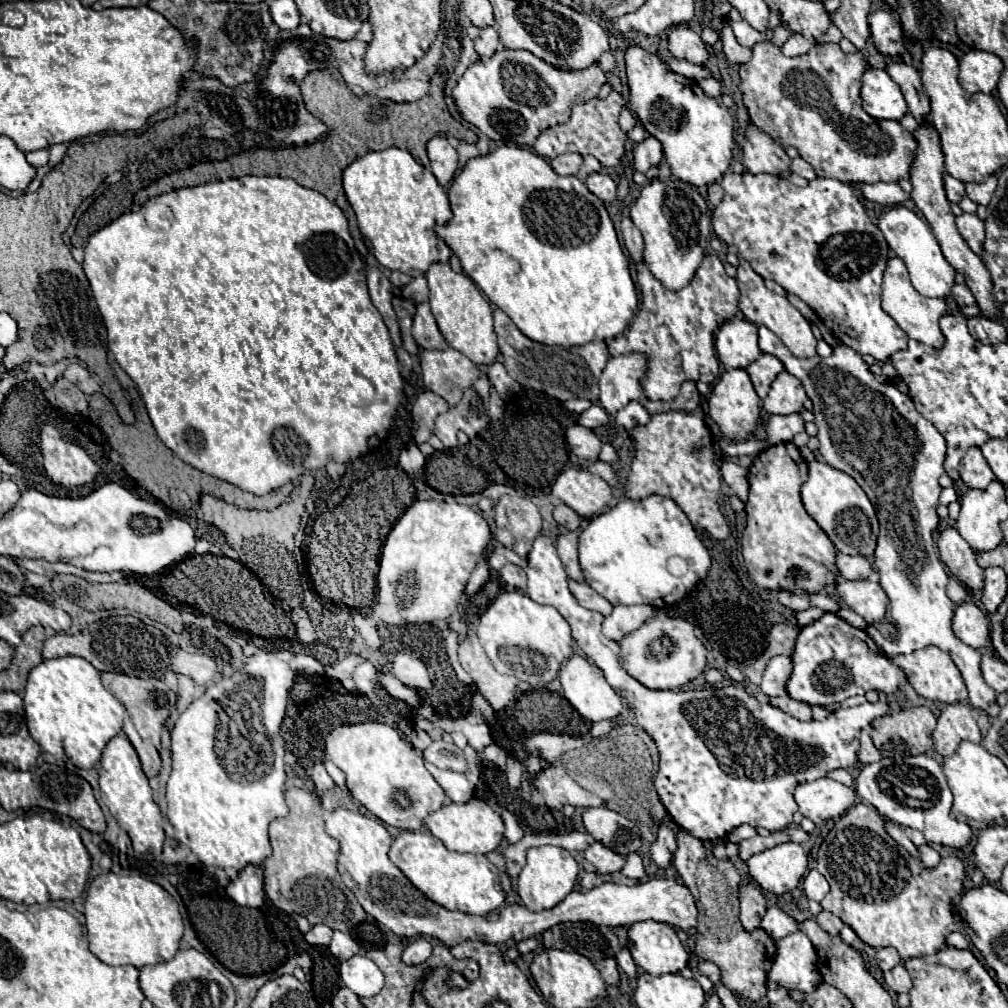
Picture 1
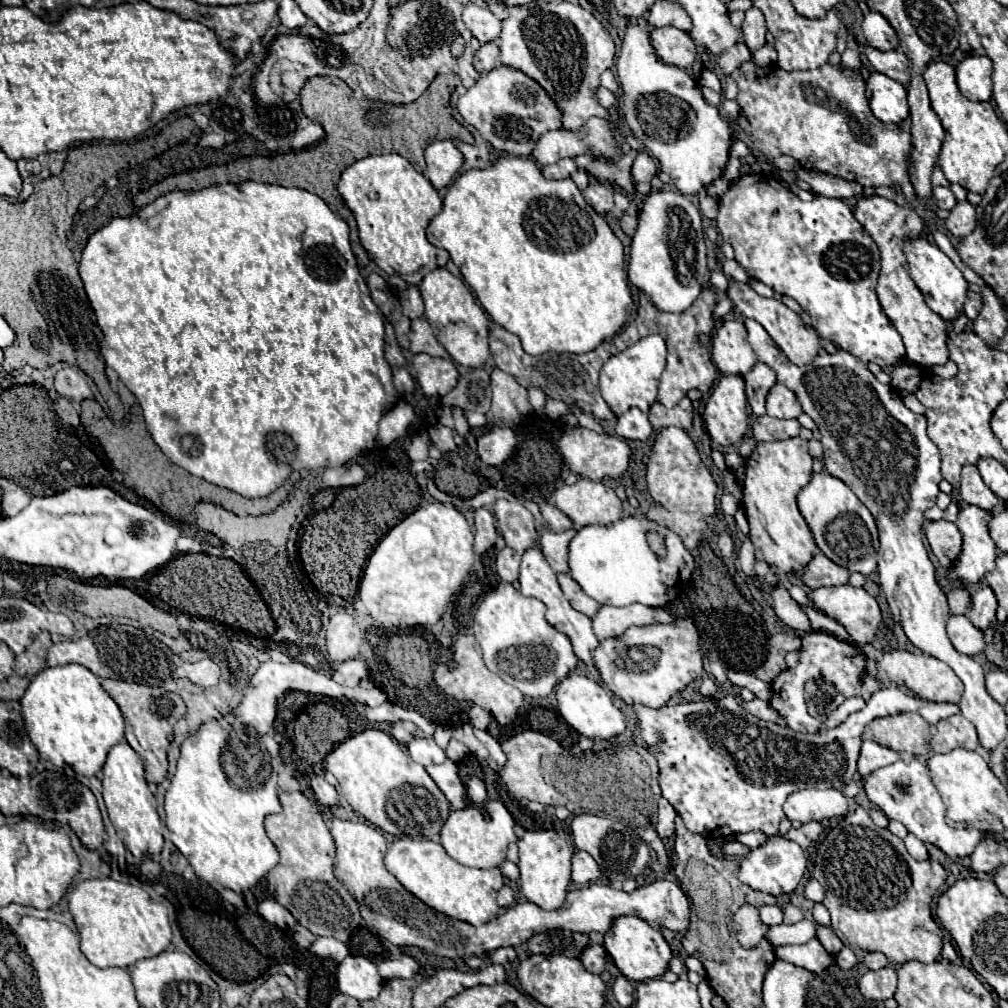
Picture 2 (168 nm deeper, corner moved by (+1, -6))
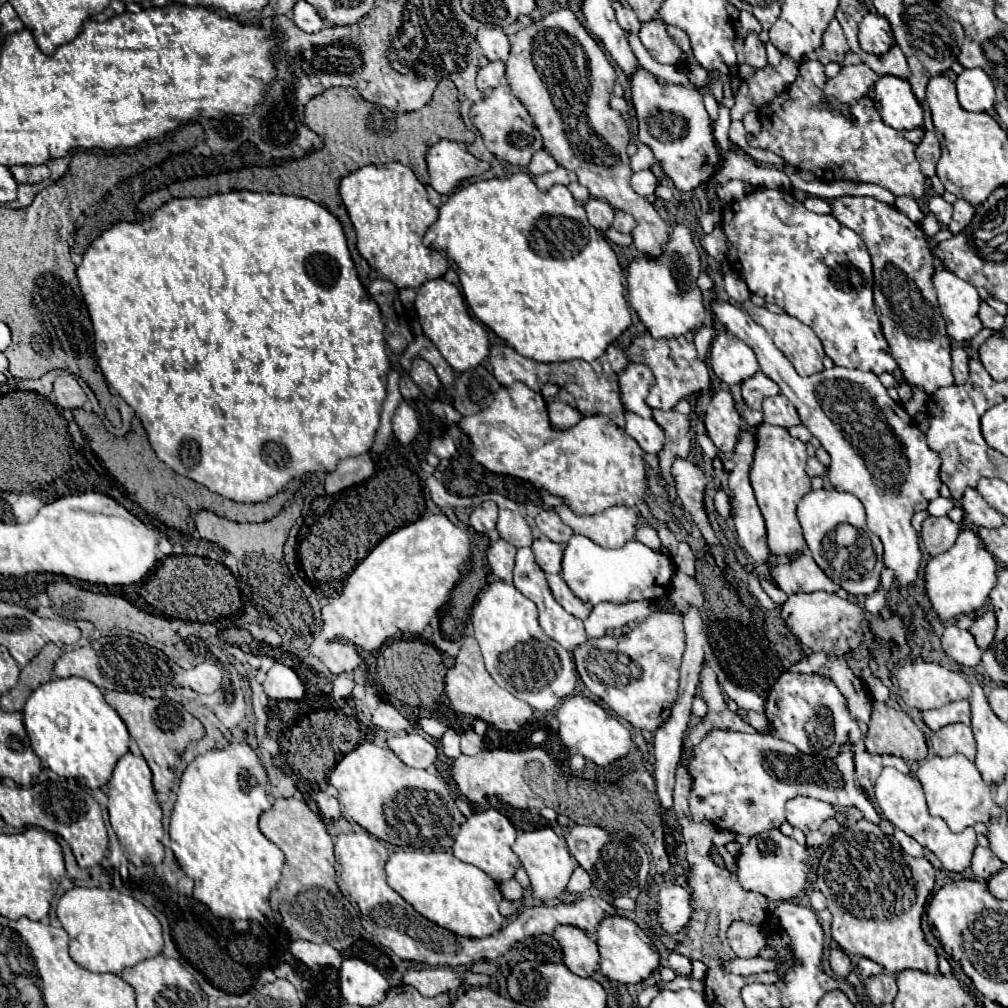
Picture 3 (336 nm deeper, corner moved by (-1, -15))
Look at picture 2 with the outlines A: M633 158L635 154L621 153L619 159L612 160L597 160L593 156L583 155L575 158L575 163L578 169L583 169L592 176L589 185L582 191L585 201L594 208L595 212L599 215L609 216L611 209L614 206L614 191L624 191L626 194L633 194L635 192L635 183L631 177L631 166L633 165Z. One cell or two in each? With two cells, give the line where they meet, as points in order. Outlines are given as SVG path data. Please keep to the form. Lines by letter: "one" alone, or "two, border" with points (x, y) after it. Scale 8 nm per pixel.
A: two, border (592, 177), (594, 176), (601, 181), (609, 182), (616, 188)

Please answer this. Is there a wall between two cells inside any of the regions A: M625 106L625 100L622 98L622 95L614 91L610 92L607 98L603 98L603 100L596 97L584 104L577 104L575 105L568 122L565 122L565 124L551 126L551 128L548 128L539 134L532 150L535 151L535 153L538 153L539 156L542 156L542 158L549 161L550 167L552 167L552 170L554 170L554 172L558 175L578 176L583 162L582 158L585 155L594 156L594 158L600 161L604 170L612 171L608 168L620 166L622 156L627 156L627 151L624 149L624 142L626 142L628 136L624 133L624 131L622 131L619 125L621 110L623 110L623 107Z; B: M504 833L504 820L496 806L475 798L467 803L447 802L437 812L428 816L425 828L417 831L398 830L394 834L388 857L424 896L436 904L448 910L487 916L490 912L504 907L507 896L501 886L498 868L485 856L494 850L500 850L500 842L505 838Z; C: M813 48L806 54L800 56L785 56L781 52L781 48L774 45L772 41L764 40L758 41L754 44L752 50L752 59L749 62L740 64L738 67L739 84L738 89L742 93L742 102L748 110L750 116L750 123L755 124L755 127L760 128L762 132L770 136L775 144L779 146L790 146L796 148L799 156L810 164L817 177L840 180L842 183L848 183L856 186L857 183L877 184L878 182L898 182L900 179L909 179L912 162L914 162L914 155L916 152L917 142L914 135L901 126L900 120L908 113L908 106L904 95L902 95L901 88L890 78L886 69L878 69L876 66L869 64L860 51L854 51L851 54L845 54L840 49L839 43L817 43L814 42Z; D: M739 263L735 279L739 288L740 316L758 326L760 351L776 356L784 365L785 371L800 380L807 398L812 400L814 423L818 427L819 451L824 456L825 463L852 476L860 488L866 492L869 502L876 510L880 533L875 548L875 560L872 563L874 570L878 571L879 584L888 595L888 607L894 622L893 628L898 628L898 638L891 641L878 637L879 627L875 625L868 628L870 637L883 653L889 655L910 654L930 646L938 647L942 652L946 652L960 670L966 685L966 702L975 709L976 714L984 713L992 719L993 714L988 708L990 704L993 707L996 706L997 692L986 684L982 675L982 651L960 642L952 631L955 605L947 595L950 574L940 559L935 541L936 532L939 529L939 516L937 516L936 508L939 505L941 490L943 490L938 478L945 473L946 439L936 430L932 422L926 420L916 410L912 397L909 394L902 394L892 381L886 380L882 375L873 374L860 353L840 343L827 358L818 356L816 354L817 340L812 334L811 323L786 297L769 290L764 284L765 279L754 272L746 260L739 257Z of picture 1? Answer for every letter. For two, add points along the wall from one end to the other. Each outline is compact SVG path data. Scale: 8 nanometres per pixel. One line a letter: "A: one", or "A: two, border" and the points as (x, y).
A: two, border (582, 156), (577, 152), (562, 153), (549, 161)
B: two, border (425, 828), (452, 851), (484, 855)
C: two, border (869, 67), (861, 76), (860, 98), (863, 109), (878, 119), (898, 121)
D: two, border (758, 327), (765, 325), (797, 357), (803, 358), (816, 355)

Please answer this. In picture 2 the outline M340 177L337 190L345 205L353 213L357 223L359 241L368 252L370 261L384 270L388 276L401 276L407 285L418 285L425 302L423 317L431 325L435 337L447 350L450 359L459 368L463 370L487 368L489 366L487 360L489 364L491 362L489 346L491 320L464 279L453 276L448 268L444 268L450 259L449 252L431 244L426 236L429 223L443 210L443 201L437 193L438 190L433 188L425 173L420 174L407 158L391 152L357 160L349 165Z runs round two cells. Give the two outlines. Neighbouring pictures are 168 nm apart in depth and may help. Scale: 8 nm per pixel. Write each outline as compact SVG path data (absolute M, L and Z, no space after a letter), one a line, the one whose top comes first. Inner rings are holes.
M397 153L367 156L353 162L341 173L337 190L345 205L349 207L355 218L358 238L368 252L370 261L374 262L388 276L401 276L407 285L419 285L426 273L437 267L445 267L450 259L449 252L429 242L426 231L429 223L443 210L443 201L433 188L425 173L418 172L411 162Z
M437 267L426 273L418 285L424 300L423 317L431 325L435 337L459 368L487 368L491 353L489 332L491 320L462 277L455 277L448 268Z

